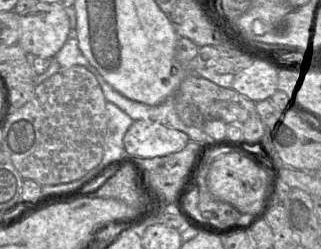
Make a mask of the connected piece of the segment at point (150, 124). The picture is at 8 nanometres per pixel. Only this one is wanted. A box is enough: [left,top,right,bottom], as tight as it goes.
[123,120,189,161]

